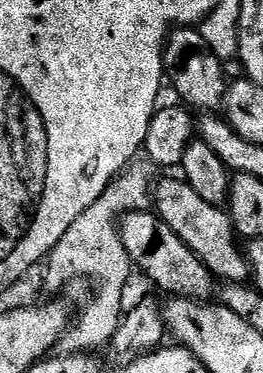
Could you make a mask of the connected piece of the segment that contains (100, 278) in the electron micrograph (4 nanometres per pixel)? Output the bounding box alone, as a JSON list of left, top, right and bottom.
[44,164,155,355]

